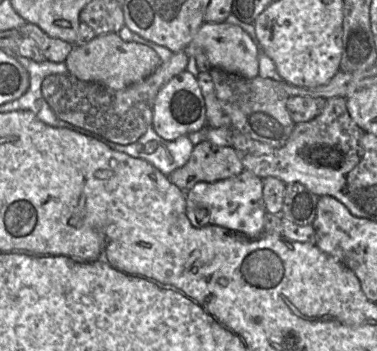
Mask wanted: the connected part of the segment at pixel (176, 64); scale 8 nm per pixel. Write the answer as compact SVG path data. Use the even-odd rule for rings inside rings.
M189 51L173 53L170 59L161 62L151 75L121 90L81 81L68 72L48 75L41 84L42 96L60 120L94 132L113 143L128 145L136 142L152 126L157 93L169 80L186 70L189 55Z

